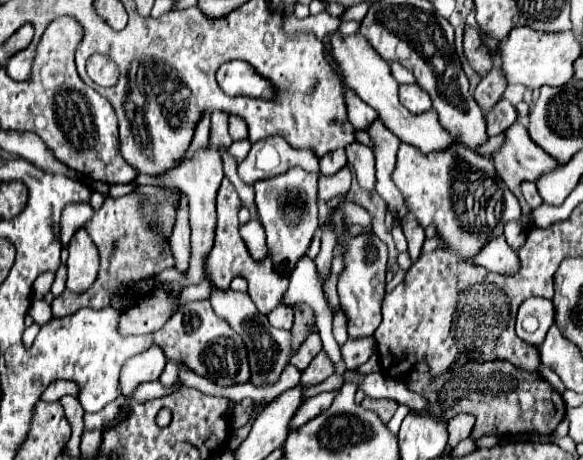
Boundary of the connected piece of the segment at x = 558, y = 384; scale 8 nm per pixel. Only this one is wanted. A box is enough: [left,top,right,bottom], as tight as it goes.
[539,364,566,394]

